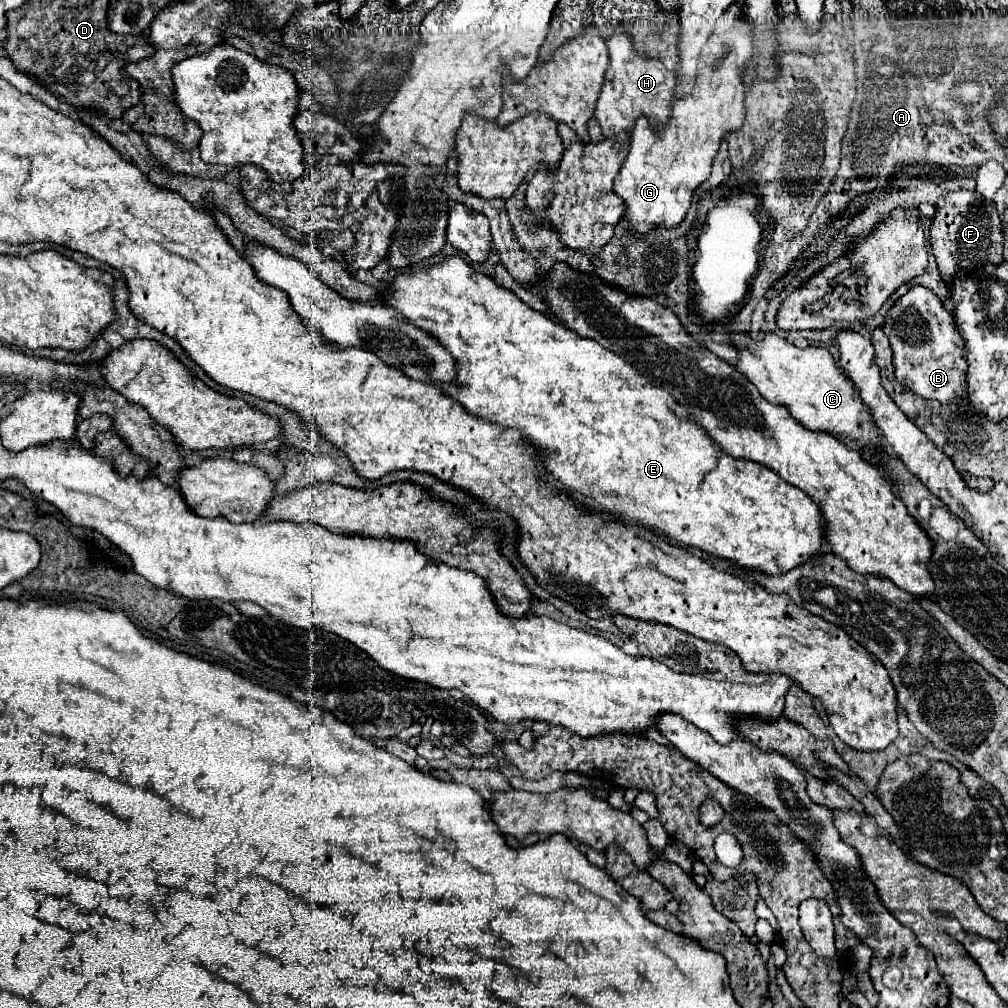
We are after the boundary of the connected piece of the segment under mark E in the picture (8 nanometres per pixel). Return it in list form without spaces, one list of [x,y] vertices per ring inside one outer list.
[[[447,257],[443,263],[433,265],[425,271],[417,271],[411,275],[399,275],[393,281],[393,291],[385,291],[383,293],[383,303],[397,309],[403,317],[407,317],[413,325],[417,325],[419,329],[431,333],[433,337],[437,337],[437,341],[455,357],[457,361],[457,377],[461,381],[461,387],[451,387],[451,385],[441,385],[443,391],[453,397],[455,401],[459,401],[471,415],[477,415],[485,421],[491,423],[499,423],[505,427],[513,427],[523,431],[531,443],[535,447],[541,449],[541,453],[545,455],[545,469],[549,471],[549,477],[553,477],[553,481],[573,489],[575,493],[581,493],[583,497],[593,499],[593,503],[599,509],[611,511],[611,513],[619,513],[623,517],[627,517],[629,521],[637,521],[645,527],[651,527],[653,531],[667,535],[671,541],[679,541],[681,547],[693,547],[699,549],[711,557],[719,557],[721,561],[729,561],[735,567],[741,567],[745,571],[759,571],[763,575],[781,575],[787,573],[795,567],[801,567],[813,559],[817,559],[823,553],[823,543],[825,543],[825,527],[827,521],[821,513],[821,509],[813,503],[813,499],[809,499],[801,489],[797,491],[797,487],[789,485],[787,481],[783,481],[775,471],[771,471],[769,467],[755,463],[755,461],[747,461],[747,459],[735,459],[731,455],[727,455],[725,451],[721,451],[717,447],[717,443],[705,433],[705,429],[701,429],[695,421],[695,417],[689,413],[689,409],[685,409],[683,405],[679,405],[673,395],[665,389],[659,389],[657,385],[649,383],[643,375],[637,373],[637,369],[633,365],[629,365],[627,361],[623,361],[617,353],[601,347],[597,341],[587,339],[587,337],[579,337],[577,333],[573,333],[571,329],[551,321],[549,317],[545,317],[539,311],[533,311],[527,303],[523,303],[513,291],[499,287],[491,277],[473,271],[461,257]]]

